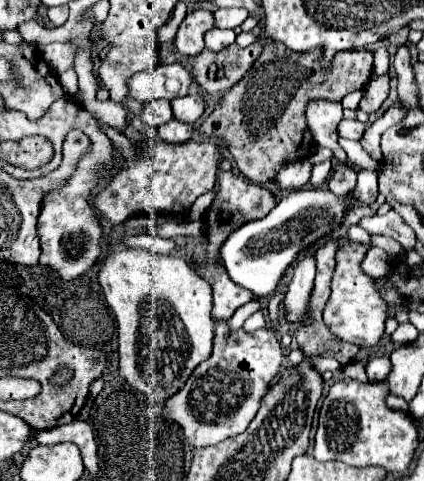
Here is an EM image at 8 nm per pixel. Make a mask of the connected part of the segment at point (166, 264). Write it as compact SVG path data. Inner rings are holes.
M122 249L122 251L110 251L104 261L102 261L102 267L100 267L100 273L98 273L98 283L106 295L106 301L110 305L110 309L114 311L116 315L116 325L118 325L118 353L120 353L120 375L136 389L140 391L144 397L152 397L154 401L158 403L164 403L170 395L174 395L184 383L186 379L190 377L190 373L196 369L196 365L204 359L210 357L212 353L212 337L214 337L214 321L210 317L210 311L212 311L212 289L210 285L198 277L198 273L180 257L174 257L174 255L158 255L158 253L152 253L152 251L146 251L146 249Z

